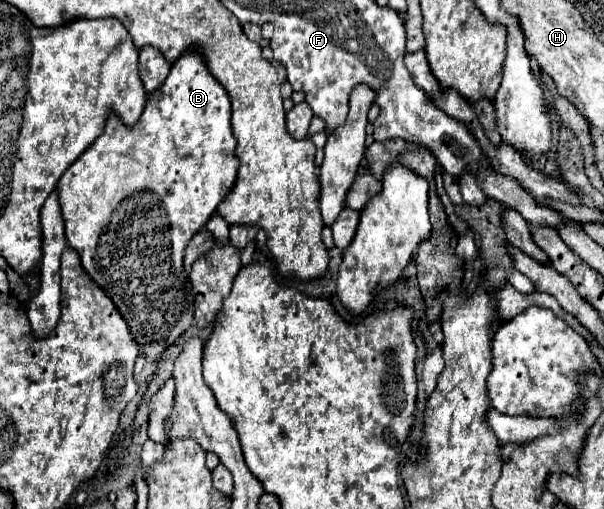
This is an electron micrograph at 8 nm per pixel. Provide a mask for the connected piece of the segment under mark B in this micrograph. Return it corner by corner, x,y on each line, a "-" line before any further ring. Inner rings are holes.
188,53
178,59
178,65
172,65
168,81
148,99
138,125
128,129
118,117
110,117
104,135
58,181
56,189
68,245
80,255
90,279
108,293
126,319
142,357
150,361
160,361
166,347
172,347
194,323
194,295
184,271
184,249
234,187
238,173
238,159
232,153
234,145
226,89
210,77
202,57
-
140,193
150,193
150,201
126,201

